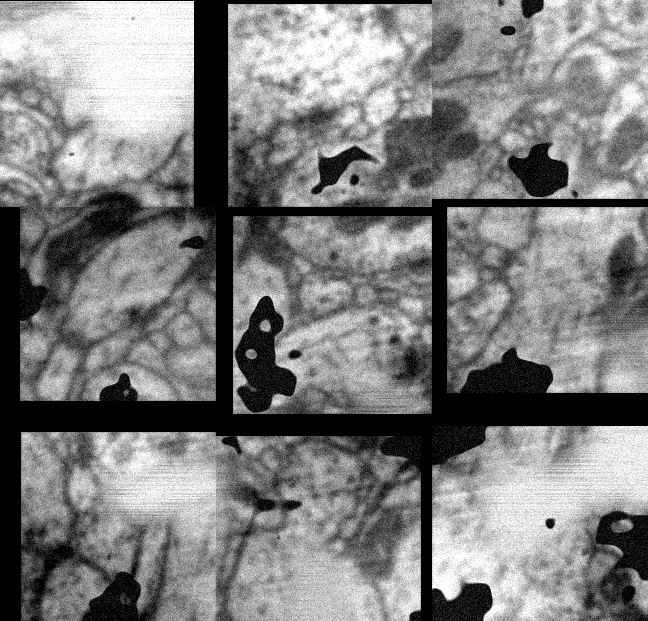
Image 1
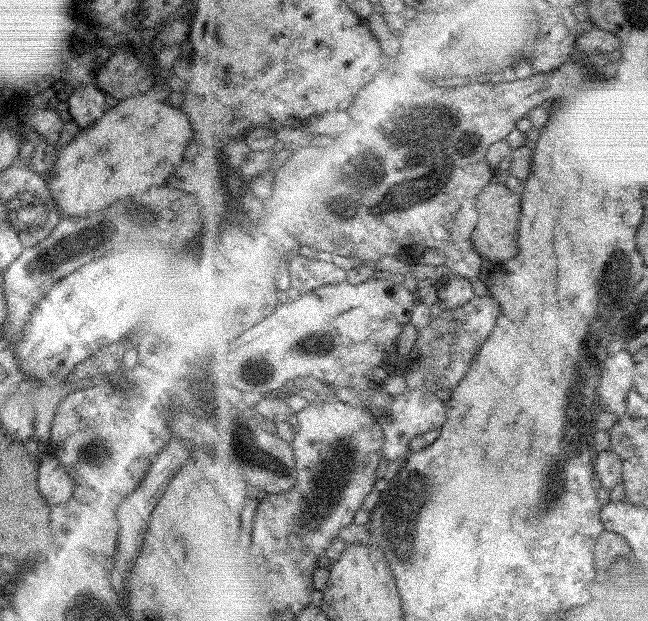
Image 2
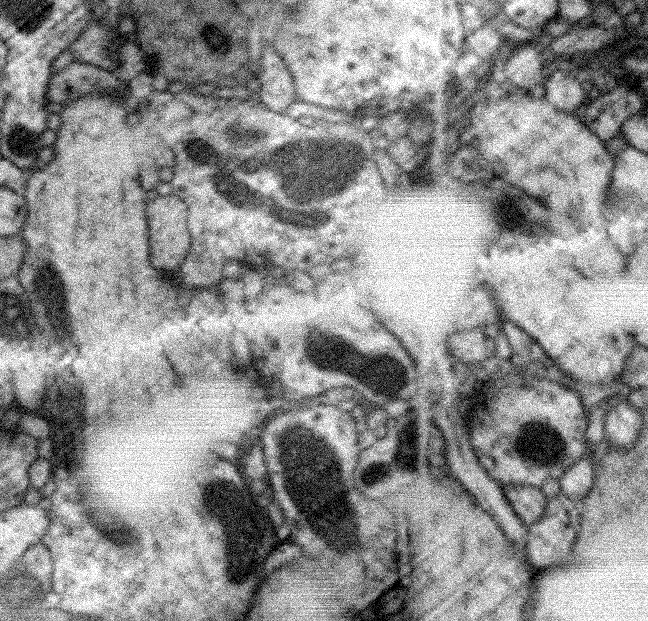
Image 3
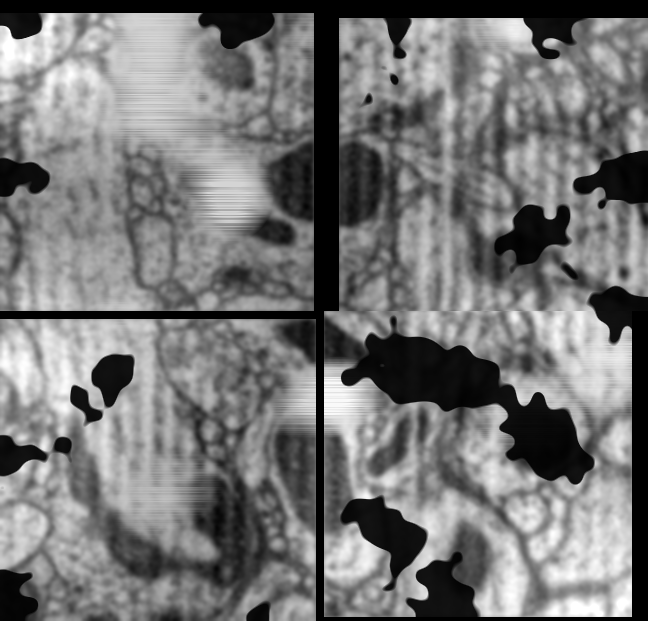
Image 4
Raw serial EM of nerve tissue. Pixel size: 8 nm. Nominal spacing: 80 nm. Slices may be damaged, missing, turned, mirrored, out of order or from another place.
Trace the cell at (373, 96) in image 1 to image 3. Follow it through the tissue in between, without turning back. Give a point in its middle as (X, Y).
(276, 87)

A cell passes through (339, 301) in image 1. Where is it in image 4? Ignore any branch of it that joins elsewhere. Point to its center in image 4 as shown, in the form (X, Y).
(374, 295)

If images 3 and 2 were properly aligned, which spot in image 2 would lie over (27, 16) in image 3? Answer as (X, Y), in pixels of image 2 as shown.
(636, 9)

